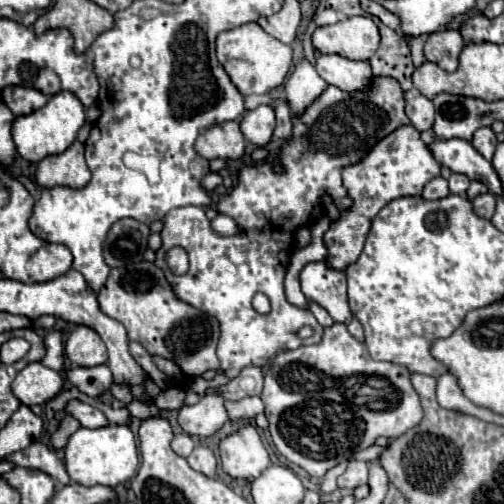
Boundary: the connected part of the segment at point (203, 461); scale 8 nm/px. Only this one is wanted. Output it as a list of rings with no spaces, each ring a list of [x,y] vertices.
[[[199,444],[199,446],[191,452],[191,456],[187,458],[187,462],[189,462],[189,466],[191,466],[193,470],[197,470],[197,472],[209,476],[209,478],[215,478],[217,460],[215,460],[213,452],[211,452],[207,446]]]

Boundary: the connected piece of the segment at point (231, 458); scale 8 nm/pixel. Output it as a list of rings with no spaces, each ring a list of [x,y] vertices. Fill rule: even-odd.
[[[253,424],[243,426],[219,444],[223,472],[231,478],[255,480],[269,464],[269,454]]]

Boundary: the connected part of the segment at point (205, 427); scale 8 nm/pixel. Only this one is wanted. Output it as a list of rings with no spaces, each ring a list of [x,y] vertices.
[[[207,394],[195,406],[183,406],[177,422],[189,436],[213,436],[227,422],[223,398],[219,394]]]

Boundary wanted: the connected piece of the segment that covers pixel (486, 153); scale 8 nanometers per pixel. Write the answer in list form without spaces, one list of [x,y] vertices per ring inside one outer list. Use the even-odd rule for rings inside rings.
[[[479,128],[479,130],[473,134],[471,144],[477,148],[477,152],[479,152],[485,160],[491,160],[491,158],[493,158],[493,152],[495,152],[495,146],[497,146],[497,140],[495,140],[495,134],[493,134],[491,128]]]

